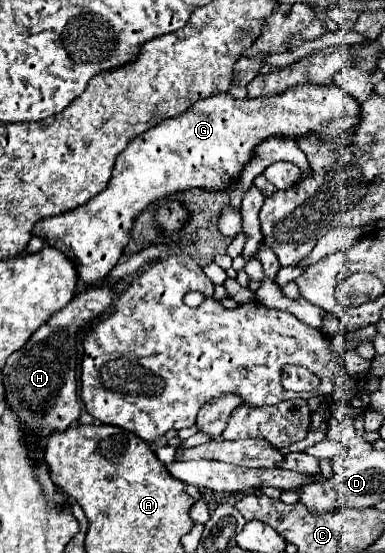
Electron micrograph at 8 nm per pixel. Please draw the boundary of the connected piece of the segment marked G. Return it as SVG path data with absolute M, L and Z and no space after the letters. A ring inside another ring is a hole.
M300 85L276 97L240 99L240 101L232 99L228 93L212 95L188 107L184 115L162 121L158 127L148 129L144 135L132 139L132 143L128 143L128 147L118 155L112 179L102 193L92 197L88 203L76 207L76 211L66 211L56 217L42 219L40 223L36 223L34 235L46 239L50 247L58 247L62 253L72 257L72 263L76 265L78 271L78 279L86 285L92 285L104 279L118 263L122 249L130 241L130 227L136 215L140 215L140 211L152 201L164 199L176 191L186 191L186 189L206 189L206 191L224 191L230 187L234 189L244 165L250 163L250 159L254 157L256 145L260 145L268 137L296 139L304 135L320 135L330 143L336 143L336 147L344 147L344 143L352 143L352 127L356 127L358 121L360 121L360 103L350 93L342 91L338 85L326 85L326 87Z

